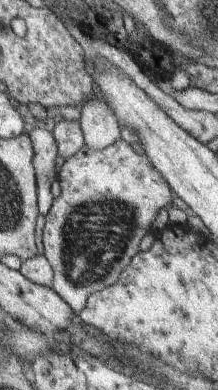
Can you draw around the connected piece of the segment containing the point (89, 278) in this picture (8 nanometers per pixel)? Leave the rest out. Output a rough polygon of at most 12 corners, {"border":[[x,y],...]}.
{"border":[[122,139],[61,165],[52,288],[116,283],[174,189]]}

